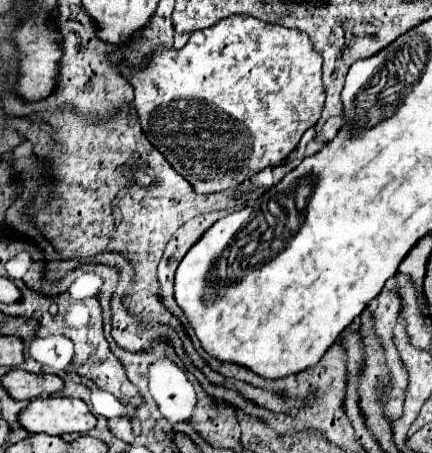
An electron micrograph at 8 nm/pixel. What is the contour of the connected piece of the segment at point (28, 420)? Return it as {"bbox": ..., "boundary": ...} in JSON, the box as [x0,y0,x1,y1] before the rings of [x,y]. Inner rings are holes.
{"bbox":[19,397,97,435],"boundary":[[[37,397],[19,413],[21,425],[29,433],[65,435],[65,433],[87,433],[97,425],[97,417],[89,411],[87,403],[73,397]]]}

